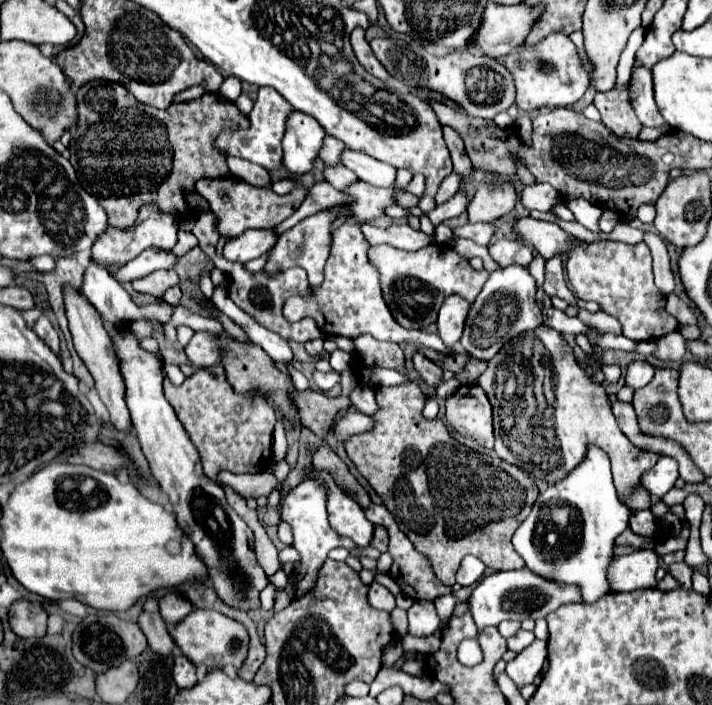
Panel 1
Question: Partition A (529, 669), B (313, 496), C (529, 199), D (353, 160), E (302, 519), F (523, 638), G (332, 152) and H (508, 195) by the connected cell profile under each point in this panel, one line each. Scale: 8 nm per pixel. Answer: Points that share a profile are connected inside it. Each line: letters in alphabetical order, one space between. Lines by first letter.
A
B E
C
D
F
G
H

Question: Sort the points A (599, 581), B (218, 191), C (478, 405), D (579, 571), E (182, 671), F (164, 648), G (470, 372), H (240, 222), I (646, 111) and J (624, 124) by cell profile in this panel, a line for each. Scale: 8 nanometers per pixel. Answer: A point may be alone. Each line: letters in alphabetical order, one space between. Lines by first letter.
A D
B H
C
E
F
G
I
J

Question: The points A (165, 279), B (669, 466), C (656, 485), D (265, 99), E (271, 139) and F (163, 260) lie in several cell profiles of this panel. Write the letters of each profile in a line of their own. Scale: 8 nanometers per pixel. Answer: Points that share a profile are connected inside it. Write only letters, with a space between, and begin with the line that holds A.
A
B C
D E
F

